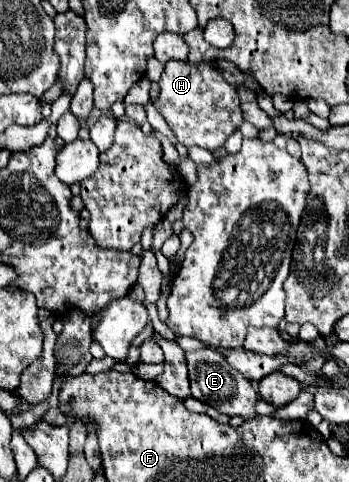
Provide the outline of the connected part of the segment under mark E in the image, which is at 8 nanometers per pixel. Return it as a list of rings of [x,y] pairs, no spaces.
[[[203,348],[195,352],[187,352],[185,356],[187,356],[187,366],[189,366],[189,382],[191,382],[193,398],[211,404],[213,408],[217,408],[219,412],[227,416],[239,416],[243,420],[257,418],[257,412],[255,412],[255,404],[259,398],[257,392],[253,392],[251,382],[245,376],[241,376],[241,372],[231,368],[221,354],[209,348]]]

